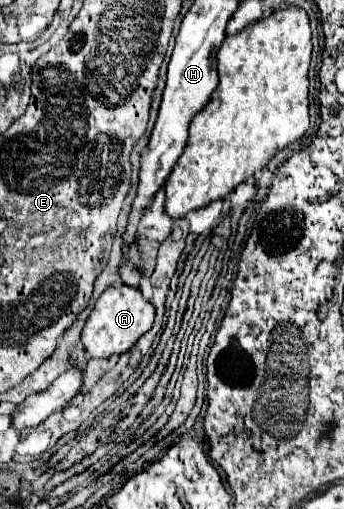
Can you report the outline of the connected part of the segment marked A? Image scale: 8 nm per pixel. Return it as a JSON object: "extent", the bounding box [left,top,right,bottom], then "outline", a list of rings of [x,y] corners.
{"extent":[82,283,156,359],"outline":[[[126,283],[110,285],[110,289],[106,289],[100,295],[90,317],[86,319],[86,325],[82,331],[82,345],[92,357],[108,359],[114,353],[118,355],[126,353],[140,339],[140,335],[144,335],[152,327],[154,315],[156,315],[154,305],[142,297],[140,289],[130,287]]]}

